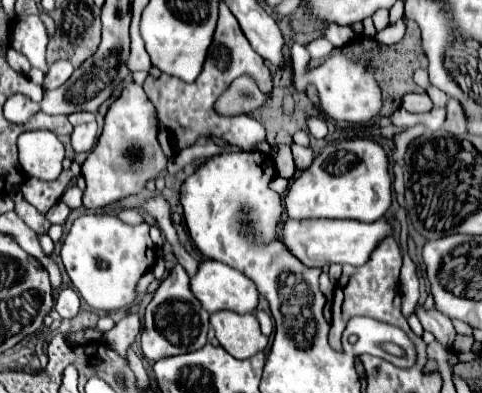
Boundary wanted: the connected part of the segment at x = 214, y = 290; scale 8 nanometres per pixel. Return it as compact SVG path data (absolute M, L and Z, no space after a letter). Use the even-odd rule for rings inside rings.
M203 260L197 268L197 272L191 276L191 292L195 294L195 298L203 304L203 308L213 314L219 310L233 310L237 314L247 314L247 312L255 312L257 308L257 288L255 284L239 270L225 266L223 262L217 260Z

